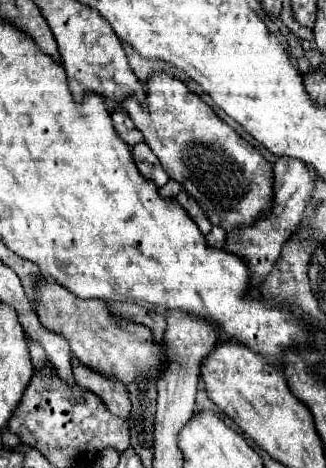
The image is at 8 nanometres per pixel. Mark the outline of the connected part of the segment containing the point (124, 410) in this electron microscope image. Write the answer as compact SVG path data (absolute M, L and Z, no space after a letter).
M73 358L73 374L75 374L75 382L81 388L99 396L105 402L105 406L111 410L113 416L129 420L131 400L129 400L127 388L121 382L115 382L111 378L105 378L101 374L85 368L81 362L77 362L77 358Z

